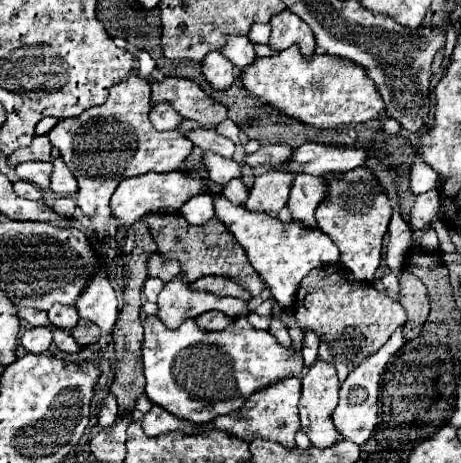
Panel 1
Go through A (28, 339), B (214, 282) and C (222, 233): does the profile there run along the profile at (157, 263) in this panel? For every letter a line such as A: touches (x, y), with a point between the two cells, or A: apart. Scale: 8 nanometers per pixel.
A: apart
B: apart
C: touches (170, 258)

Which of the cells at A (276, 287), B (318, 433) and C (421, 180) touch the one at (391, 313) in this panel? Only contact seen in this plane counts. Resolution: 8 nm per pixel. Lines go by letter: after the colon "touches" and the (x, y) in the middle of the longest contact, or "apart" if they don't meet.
A: touches (308, 274)
B: touches (334, 367)
C: apart

